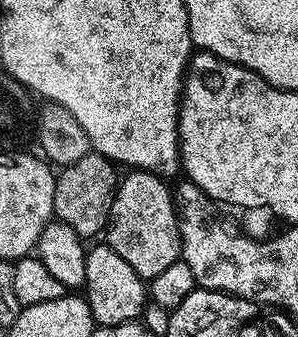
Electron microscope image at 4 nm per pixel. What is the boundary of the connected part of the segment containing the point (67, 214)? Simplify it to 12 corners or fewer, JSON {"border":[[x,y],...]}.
{"border":[[89,153],[56,175],[53,216],[81,237],[108,226],[117,164]]}

